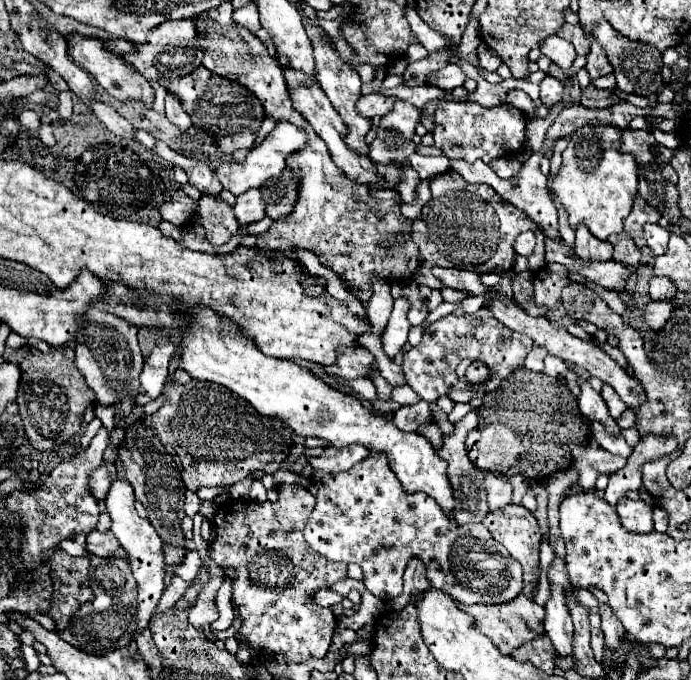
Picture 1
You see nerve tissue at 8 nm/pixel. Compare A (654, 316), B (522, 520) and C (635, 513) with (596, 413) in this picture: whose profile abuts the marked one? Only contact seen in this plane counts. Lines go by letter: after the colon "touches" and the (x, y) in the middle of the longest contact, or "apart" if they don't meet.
A: apart
B: apart
C: apart

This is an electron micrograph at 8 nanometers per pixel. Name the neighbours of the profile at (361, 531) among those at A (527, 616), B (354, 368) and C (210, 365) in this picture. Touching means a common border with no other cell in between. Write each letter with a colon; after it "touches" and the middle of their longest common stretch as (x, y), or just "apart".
A: touches (489, 602)
B: apart
C: touches (415, 492)

